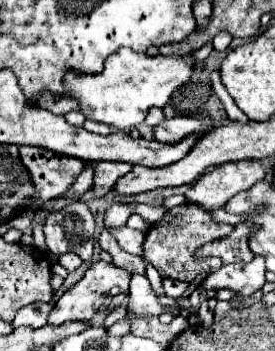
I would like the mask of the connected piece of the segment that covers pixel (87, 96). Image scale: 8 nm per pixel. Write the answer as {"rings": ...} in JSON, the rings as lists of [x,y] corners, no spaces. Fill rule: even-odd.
{"rings":[[[119,49],[107,59],[105,69],[97,75],[67,73],[65,89],[67,97],[79,101],[81,111],[87,119],[113,125],[119,131],[129,131],[145,121],[151,107],[163,109],[169,103],[171,95],[185,83],[189,83],[193,69],[195,69],[193,53],[149,57],[145,53],[137,53],[131,49]]]}

